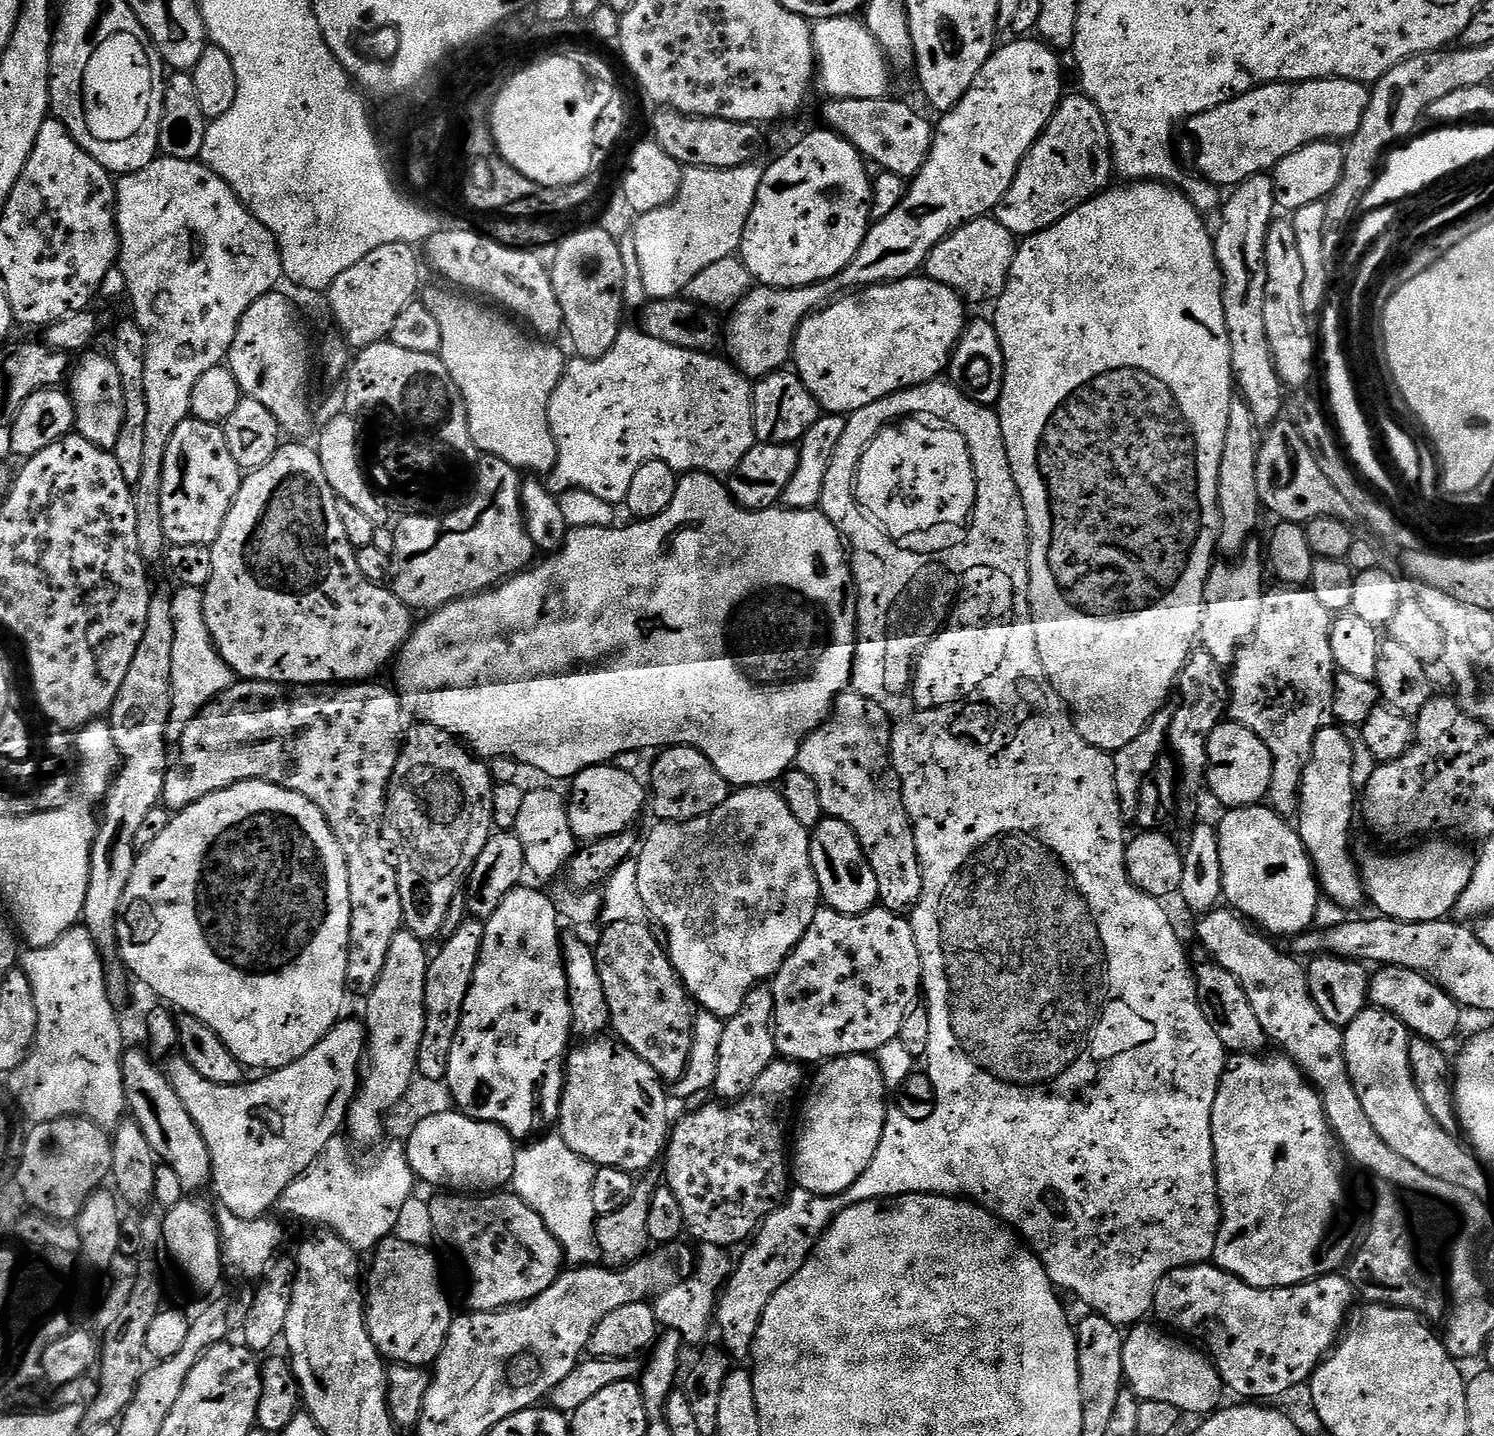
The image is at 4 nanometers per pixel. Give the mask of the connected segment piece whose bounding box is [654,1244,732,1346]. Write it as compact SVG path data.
M700 1244L691 1271L676 1286L657 1296L654 1301L656 1316L661 1325L669 1332L678 1333L685 1345L705 1343L703 1340L707 1338L708 1327L712 1324L712 1311L716 1308L716 1295L719 1294L724 1279L732 1272L732 1260L728 1255L725 1249L713 1244Z

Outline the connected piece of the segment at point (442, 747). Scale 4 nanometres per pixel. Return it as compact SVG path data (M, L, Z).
M419 722L407 729L396 769L388 781L384 838L394 853L398 890L402 894L404 928L419 940L431 942L439 934L452 908L456 891L459 888L461 891L473 862L478 854L482 854L482 846L486 846L492 837L493 787L489 765L473 756L456 737Z

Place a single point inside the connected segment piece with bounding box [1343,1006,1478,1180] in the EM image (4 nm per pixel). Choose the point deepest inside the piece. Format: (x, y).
(1376, 1044)

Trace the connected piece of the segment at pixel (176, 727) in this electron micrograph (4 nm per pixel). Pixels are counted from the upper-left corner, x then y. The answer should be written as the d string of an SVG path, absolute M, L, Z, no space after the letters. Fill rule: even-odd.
M177 587L172 592L174 610L174 656L170 658L172 679L172 717L168 723L168 739L179 742L188 723L199 716L213 700L224 695L234 683L234 673L220 657L204 617L204 594L198 588Z

